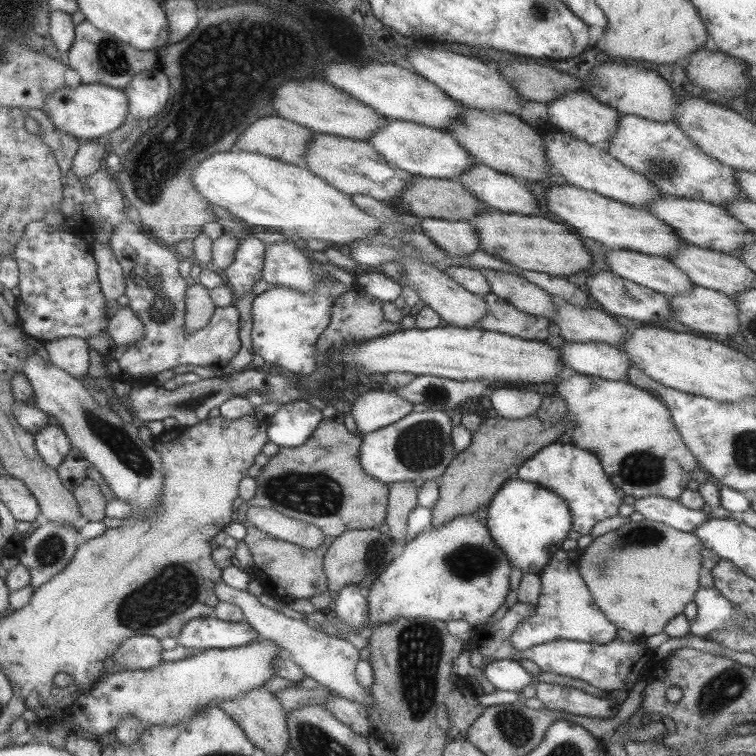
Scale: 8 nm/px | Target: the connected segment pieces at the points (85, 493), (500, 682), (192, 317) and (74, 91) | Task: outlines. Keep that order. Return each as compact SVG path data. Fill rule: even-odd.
M87 477L83 484L73 491L73 496L86 521L103 521L108 500L96 481Z
M496 660L485 664L484 674L496 689L521 692L528 684L535 683L535 675L517 660Z
M198 282L187 287L185 301L186 332L192 334L196 330L202 330L208 324L217 306L205 285Z
M81 83L76 88L66 85L48 95L41 109L46 112L54 129L74 138L86 138L86 140L109 136L130 118L127 94L123 89L102 83Z

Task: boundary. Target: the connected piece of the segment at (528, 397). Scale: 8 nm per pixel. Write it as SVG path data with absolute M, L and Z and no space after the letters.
M519 386L498 388L489 397L492 402L491 412L507 419L521 419L535 414L543 400L543 394Z

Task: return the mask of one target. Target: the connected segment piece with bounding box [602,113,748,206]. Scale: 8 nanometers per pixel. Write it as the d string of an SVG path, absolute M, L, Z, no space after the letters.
M620 113L616 133L608 141L608 146L602 147L624 166L646 176L664 195L722 206L734 199L748 198L736 186L736 169L708 156L674 121L654 122L634 114Z

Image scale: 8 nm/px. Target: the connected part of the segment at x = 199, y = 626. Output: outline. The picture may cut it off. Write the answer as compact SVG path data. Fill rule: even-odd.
M208 617L193 618L186 622L176 642L187 649L232 649L262 640L256 629L246 622L232 622Z

